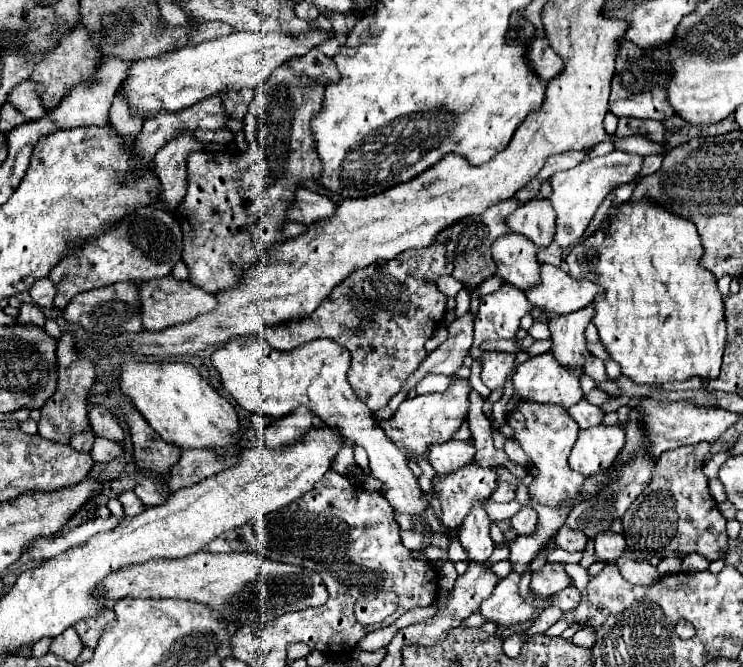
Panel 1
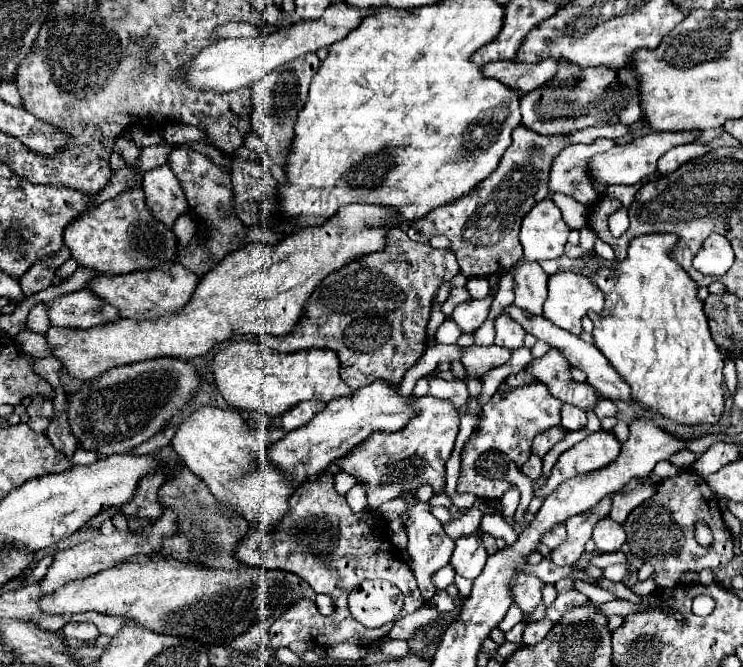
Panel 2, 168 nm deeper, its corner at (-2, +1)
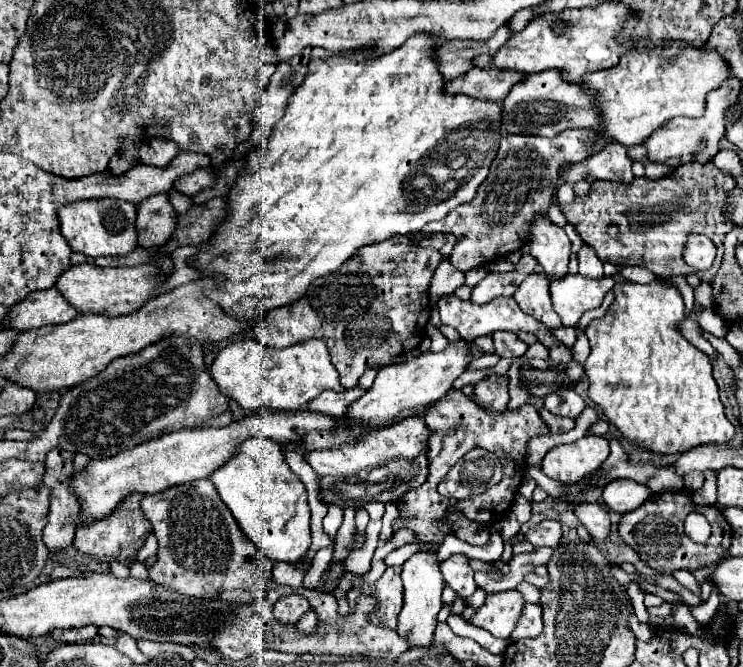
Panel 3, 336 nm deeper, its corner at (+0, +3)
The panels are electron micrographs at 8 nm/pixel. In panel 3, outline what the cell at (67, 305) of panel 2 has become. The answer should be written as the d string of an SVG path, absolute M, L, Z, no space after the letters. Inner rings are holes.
M55 287L45 291L33 291L23 301L15 303L5 315L5 327L15 331L29 331L43 325L67 323L77 315L75 307L59 295Z

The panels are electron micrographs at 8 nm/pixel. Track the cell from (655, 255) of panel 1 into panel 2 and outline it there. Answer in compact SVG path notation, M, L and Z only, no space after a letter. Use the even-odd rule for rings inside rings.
M673 233L635 237L629 243L627 257L623 261L615 261L615 267L611 269L603 267L603 259L597 257L599 269L591 273L591 281L597 283L605 293L605 309L601 313L589 311L589 319L595 325L595 345L617 369L617 373L631 385L633 401L639 401L645 409L671 417L677 423L717 423L725 407L723 357L711 337L703 301L697 297L697 283L675 259L669 257L677 247L677 241L679 237Z

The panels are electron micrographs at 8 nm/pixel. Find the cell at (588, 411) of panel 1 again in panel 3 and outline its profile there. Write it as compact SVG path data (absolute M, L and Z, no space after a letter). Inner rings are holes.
M541 409L539 415L541 415L541 421L549 427L551 433L565 433L565 431L575 427L573 419L559 419L557 415L551 415L547 409Z

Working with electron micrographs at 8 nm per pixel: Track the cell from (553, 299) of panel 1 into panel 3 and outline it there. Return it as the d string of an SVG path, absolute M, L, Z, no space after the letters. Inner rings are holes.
M567 275L559 281L551 281L551 299L555 313L565 327L575 327L581 315L601 305L605 293L613 289L615 277L589 279L583 275Z

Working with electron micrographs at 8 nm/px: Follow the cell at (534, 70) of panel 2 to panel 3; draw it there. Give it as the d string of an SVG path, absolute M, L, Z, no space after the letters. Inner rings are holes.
M473 67L465 75L445 83L443 89L449 95L467 95L473 99L503 101L505 95L515 85L515 81L519 81L519 79L525 79L525 75L519 77L515 71Z

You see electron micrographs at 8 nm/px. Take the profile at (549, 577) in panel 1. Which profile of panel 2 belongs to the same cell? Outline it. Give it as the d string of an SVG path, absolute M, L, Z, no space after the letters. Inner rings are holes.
M521 573L521 577L517 577L517 581L513 581L515 603L521 607L523 613L531 613L541 603L543 585L545 583L539 577L527 575L527 573Z

